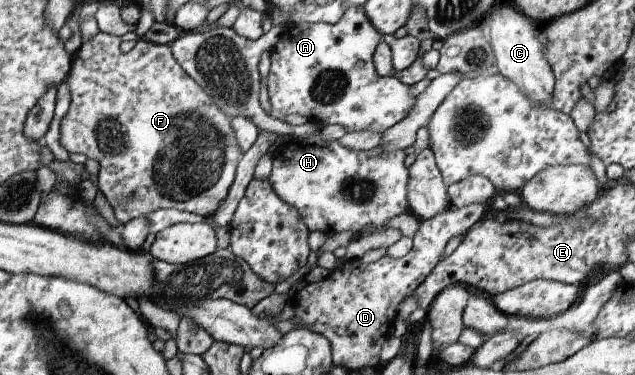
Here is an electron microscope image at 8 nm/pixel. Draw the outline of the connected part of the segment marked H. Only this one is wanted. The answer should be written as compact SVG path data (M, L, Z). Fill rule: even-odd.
M321 134L315 135L306 139L292 138L291 142L283 142L278 146L278 153L273 156L273 165L271 175L268 181L271 183L275 194L280 196L282 201L294 206L298 213L301 215L302 221L307 225L309 231L319 230L330 236L335 233L352 232L356 238L370 235L371 233L378 233L389 228L389 222L393 217L407 212L407 181L409 180L409 170L405 168L405 153L403 151L397 151L392 153L383 153L373 156L365 156L365 153L358 150L348 149L339 144L339 141L327 141Z

